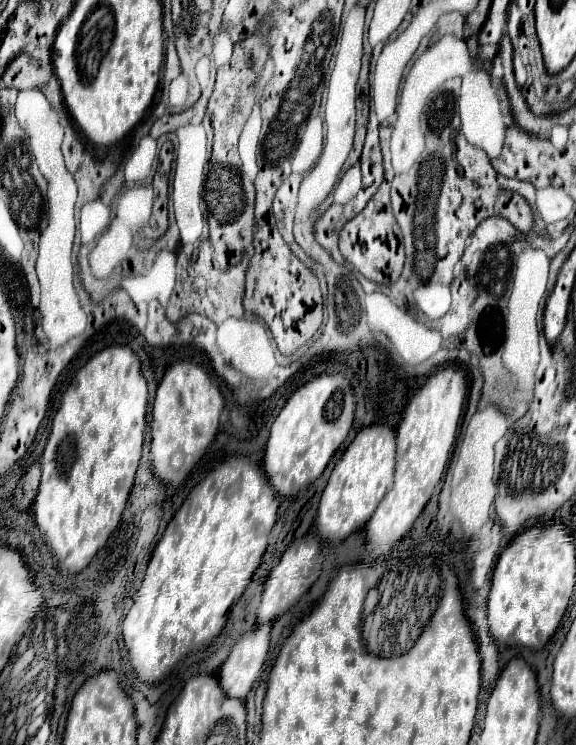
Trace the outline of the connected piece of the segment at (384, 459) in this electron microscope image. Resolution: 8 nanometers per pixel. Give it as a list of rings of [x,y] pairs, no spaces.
[[[369,425],[361,429],[337,461],[321,495],[321,503],[317,509],[319,537],[327,541],[343,541],[353,531],[365,527],[365,523],[393,485],[395,463],[395,433],[385,425]]]

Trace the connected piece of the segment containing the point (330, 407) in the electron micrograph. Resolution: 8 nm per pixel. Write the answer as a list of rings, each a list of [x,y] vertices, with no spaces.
[[[341,373],[313,377],[287,399],[285,407],[271,427],[263,457],[269,481],[279,495],[297,495],[303,487],[311,485],[323,473],[333,453],[345,441],[353,425],[353,413],[353,389]]]

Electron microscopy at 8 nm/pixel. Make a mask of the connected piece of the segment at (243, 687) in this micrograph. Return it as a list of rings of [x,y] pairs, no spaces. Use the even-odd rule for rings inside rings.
[[[261,623],[253,631],[243,633],[233,643],[227,661],[219,669],[219,683],[221,683],[221,689],[225,691],[225,695],[239,697],[239,699],[247,697],[247,693],[251,691],[251,687],[253,687],[253,683],[255,683],[261,667],[263,667],[263,661],[267,657],[267,651],[269,651],[269,633],[271,633],[271,623]]]

